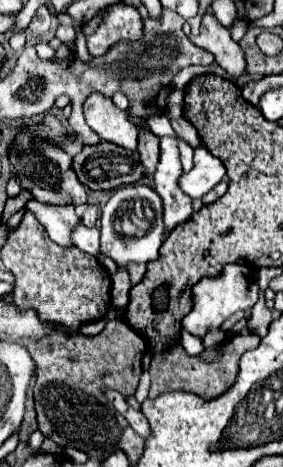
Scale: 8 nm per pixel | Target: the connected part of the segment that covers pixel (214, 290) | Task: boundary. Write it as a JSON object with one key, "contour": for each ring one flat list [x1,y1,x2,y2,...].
{"contour":[[229,265,225,267,223,275,217,279,201,279,197,287,193,287,193,311,183,319,183,327,193,333,203,337,211,327,221,327,223,321,233,315,235,311,245,311,251,309,257,303,257,271,241,265]]}

